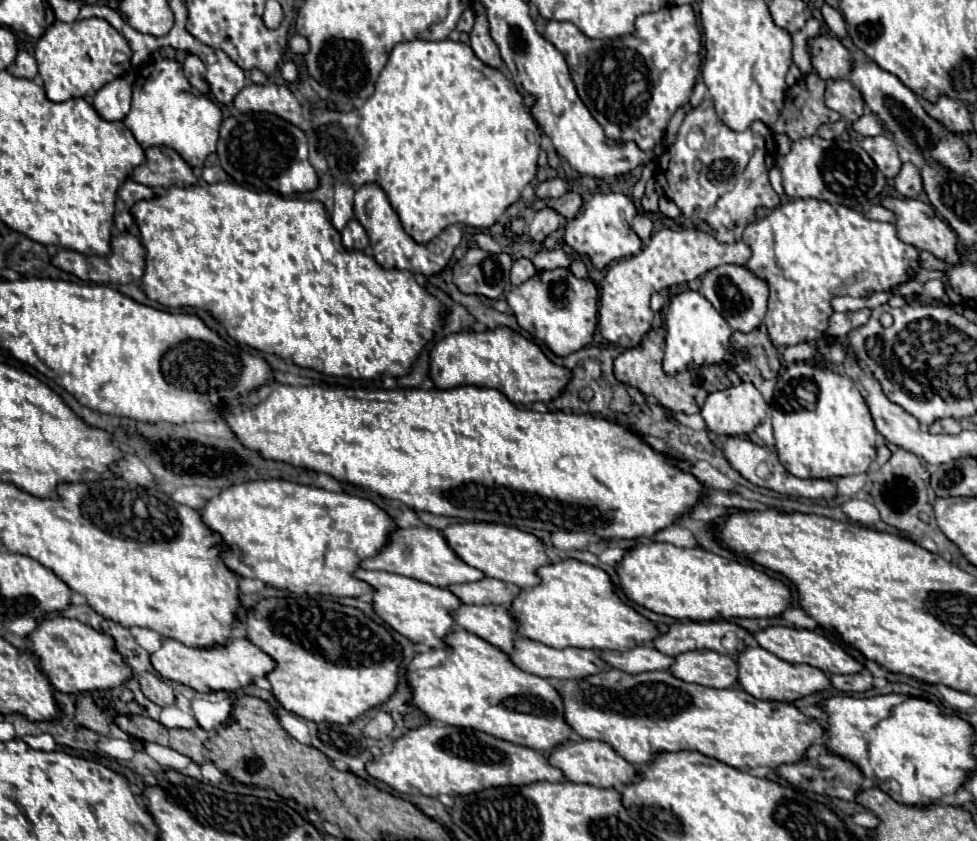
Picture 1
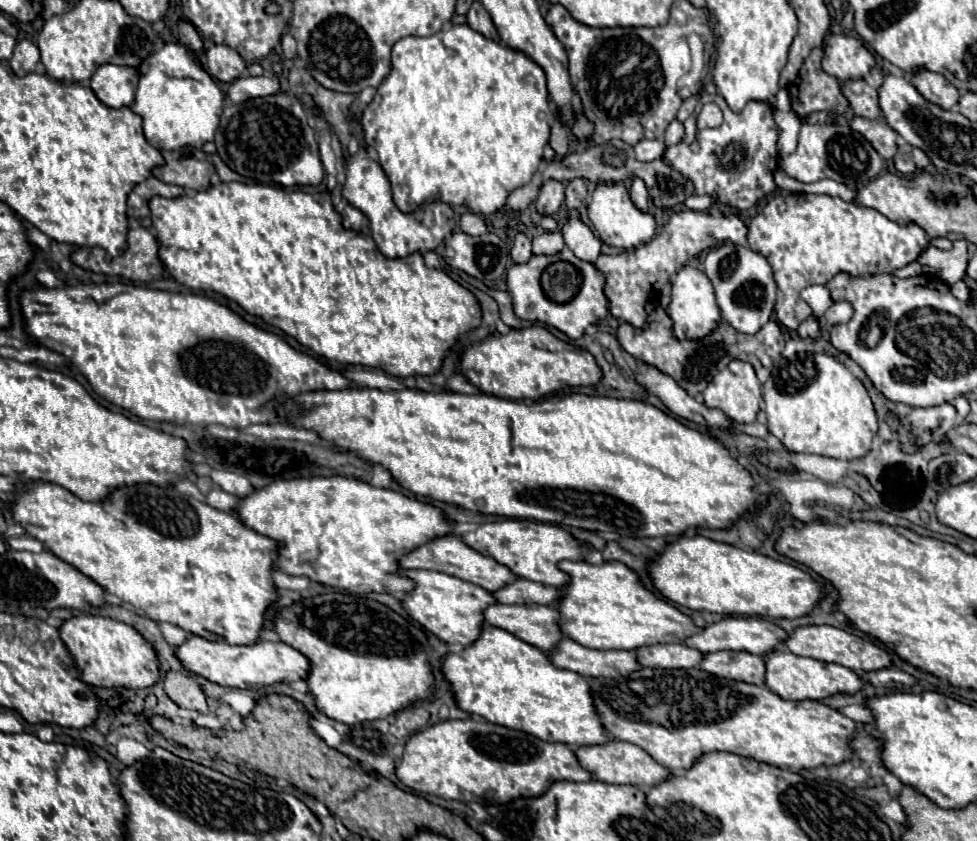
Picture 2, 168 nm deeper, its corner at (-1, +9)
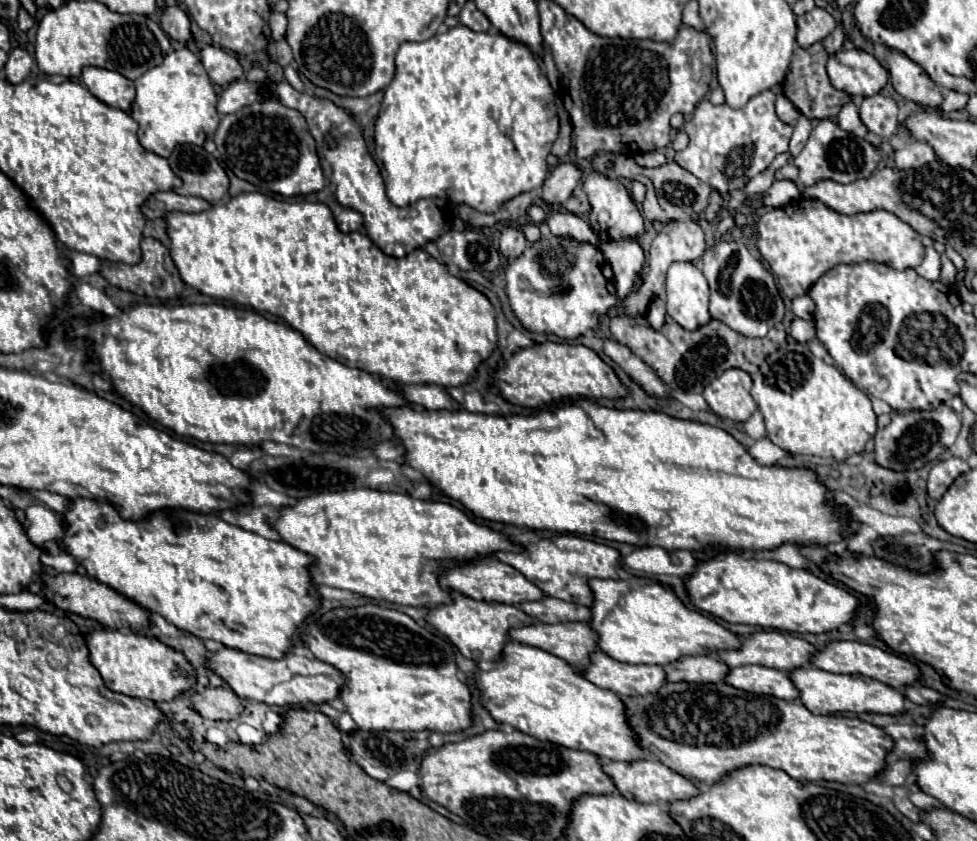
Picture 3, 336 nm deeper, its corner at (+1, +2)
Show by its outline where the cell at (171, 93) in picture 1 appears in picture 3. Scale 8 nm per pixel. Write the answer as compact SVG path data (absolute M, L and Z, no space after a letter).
M188 48L168 52L160 66L154 66L134 84L136 98L130 114L140 126L138 138L146 150L168 158L180 144L202 146L214 136L220 124L220 114L216 112L216 92L202 68L202 62Z

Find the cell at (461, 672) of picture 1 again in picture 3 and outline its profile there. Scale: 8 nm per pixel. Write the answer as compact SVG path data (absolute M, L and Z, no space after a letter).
M512 640L506 644L504 658L500 662L496 662L494 670L476 672L476 682L478 682L478 688L482 690L484 706L490 710L494 720L498 720L502 724L510 724L524 734L530 734L538 740L548 740L548 742L554 742L554 744L560 744L566 748L592 752L600 758L608 758L608 760L634 762L634 760L644 760L648 756L648 752L638 744L632 726L628 724L626 706L624 706L622 698L618 694L614 694L612 690L602 690L602 688L594 686L590 680L586 680L582 676L578 666L572 666L546 650L526 646L526 644Z

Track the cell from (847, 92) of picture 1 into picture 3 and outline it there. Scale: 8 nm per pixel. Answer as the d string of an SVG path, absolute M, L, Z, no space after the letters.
M882 94L864 98L860 102L860 116L866 128L880 138L888 140L892 134L896 134L898 128L898 106L892 98L886 98Z

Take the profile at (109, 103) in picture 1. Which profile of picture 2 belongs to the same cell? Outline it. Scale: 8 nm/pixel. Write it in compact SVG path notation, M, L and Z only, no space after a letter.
M100 65L90 79L90 87L96 97L108 107L126 107L136 93L138 71L126 65Z

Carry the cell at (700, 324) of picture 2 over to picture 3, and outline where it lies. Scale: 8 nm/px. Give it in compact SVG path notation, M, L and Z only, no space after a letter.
M674 262L668 268L668 276L666 276L666 306L668 306L668 314L686 330L694 330L702 324L706 324L706 320L710 320L708 314L708 284L704 274L692 264L692 262Z

